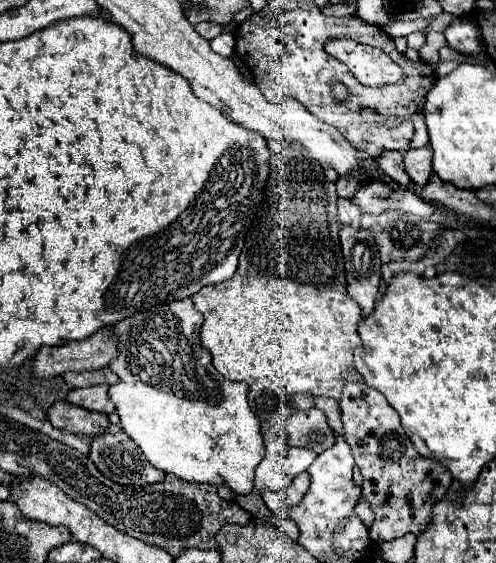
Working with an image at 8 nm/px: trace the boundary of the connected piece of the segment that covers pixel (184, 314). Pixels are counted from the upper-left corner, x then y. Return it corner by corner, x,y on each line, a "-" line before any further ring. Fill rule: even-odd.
185,298
185,300
179,300
179,302
171,302
171,304
163,304
163,306
157,306
157,308
151,308
147,312
137,312
117,324
113,324
113,332
115,336
119,338
119,356
113,358
113,362
109,362
109,370
113,370
117,376
119,376
119,382
109,386
109,400
115,404
117,408
117,414
119,414
119,422
121,422
121,430
141,448
141,452
145,454
145,458
159,470
163,472
169,472
169,474
175,474
183,480
189,480
189,482
209,482
209,484
215,484
215,486
229,486
231,490
235,490
237,494
249,494
253,490
253,470
255,466
261,462
263,454
265,454
265,448
263,448
263,436
261,436
261,430
259,430
259,418
251,412
249,408
249,402
247,402
247,390
249,390
249,384
245,382
235,382
235,380
229,380
225,376
221,376
213,364
211,364
211,354
201,346
199,342
199,328
203,324
203,316
195,310
191,298

